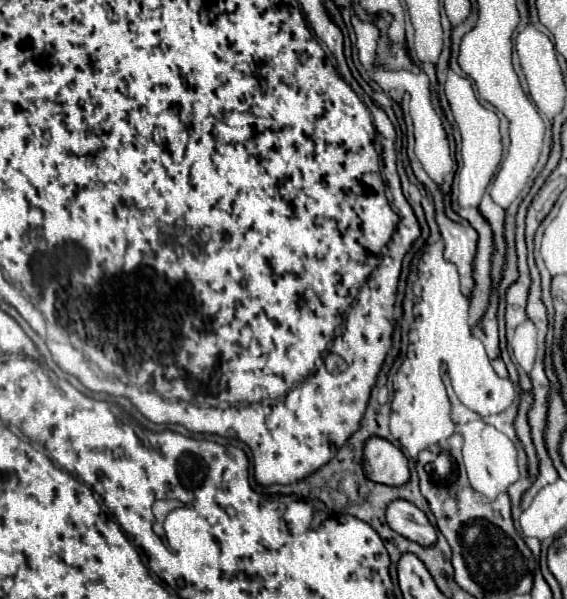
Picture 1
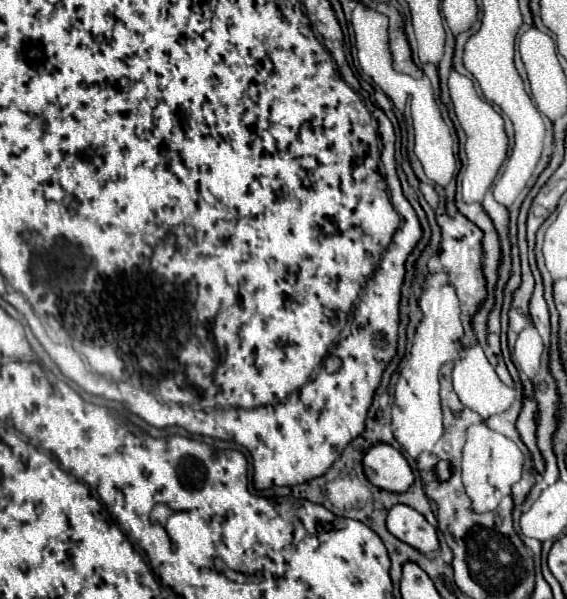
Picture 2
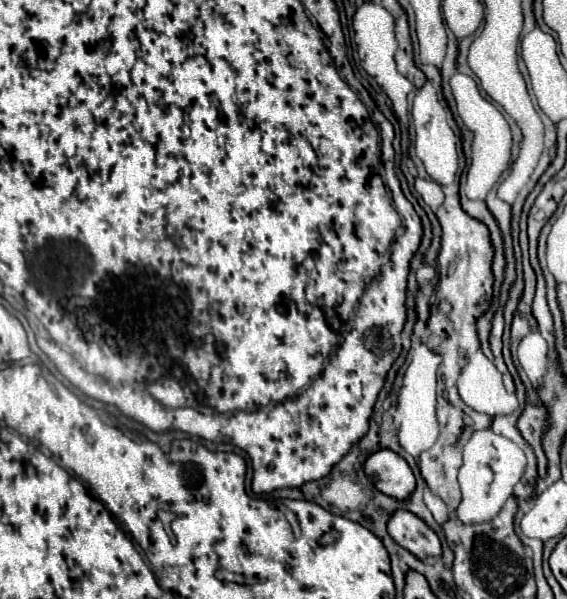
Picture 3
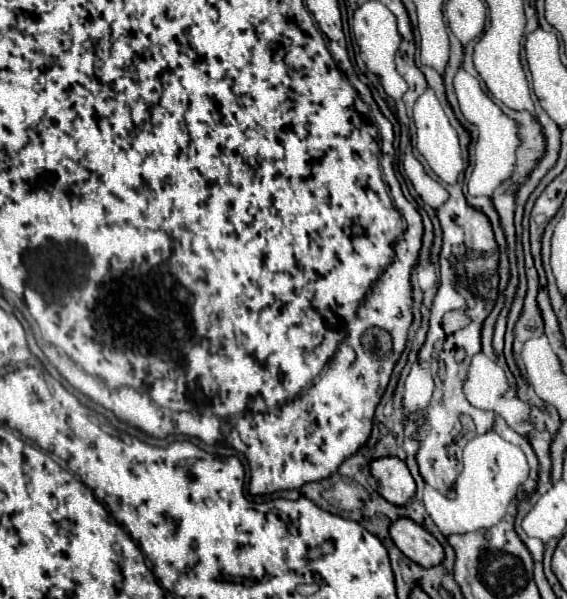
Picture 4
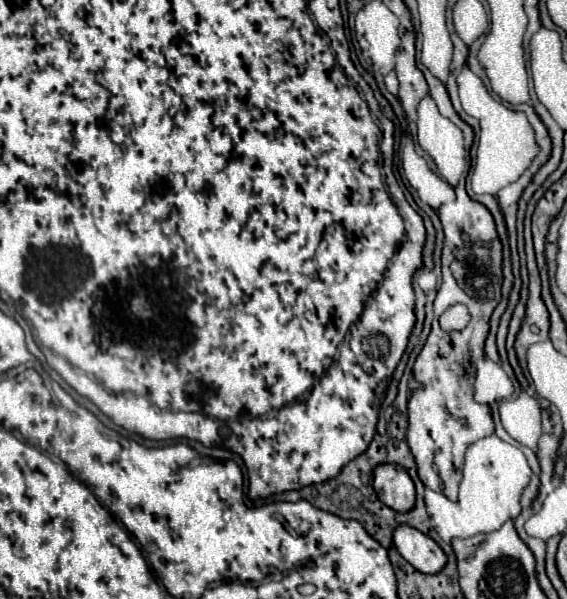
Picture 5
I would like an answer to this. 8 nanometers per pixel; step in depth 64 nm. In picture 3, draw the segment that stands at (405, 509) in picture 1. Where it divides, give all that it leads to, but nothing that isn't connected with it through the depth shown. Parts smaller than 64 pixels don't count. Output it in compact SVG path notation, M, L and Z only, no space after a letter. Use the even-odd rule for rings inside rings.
M408 510L394 512L392 520L388 522L388 534L396 540L396 544L406 548L418 560L442 554L438 536L418 516L412 516L412 512Z

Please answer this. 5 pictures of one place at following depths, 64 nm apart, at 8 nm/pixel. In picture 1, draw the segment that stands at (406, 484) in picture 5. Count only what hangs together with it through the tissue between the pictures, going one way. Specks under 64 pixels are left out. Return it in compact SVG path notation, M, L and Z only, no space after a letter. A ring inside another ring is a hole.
M370 438L364 446L366 478L386 486L402 486L410 480L408 460L392 442L384 438Z

